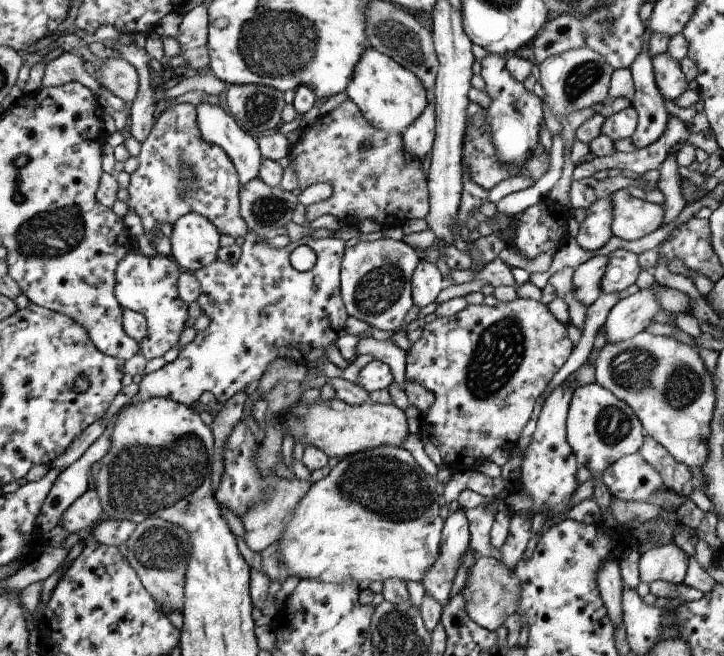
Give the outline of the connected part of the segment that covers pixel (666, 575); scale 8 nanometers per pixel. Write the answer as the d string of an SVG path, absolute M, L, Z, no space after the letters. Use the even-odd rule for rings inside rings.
M674 543L650 548L639 558L639 577L649 585L654 580L682 583L688 568L687 554Z

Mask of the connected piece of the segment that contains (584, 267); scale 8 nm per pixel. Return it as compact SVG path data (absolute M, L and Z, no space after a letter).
M593 256L583 262L573 274L573 295L587 308L600 298L600 280L604 276L608 256Z

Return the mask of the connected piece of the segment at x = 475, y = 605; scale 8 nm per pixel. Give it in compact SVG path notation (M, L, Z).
M477 556L476 562L469 568L464 588L461 590L468 616L487 631L496 631L508 616L517 612L521 601L521 586L518 575L504 563L492 557Z

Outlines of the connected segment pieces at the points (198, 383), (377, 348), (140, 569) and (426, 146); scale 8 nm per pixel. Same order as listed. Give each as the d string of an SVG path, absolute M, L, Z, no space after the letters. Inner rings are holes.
M249 230L241 247L240 260L236 264L216 260L194 272L201 284L201 293L196 301L200 304L202 314L210 318L210 325L204 331L197 331L194 340L184 346L174 362L166 363L160 370L144 374L138 393L132 400L148 401L154 397L164 397L190 407L198 401L203 392L212 392L217 402L226 402L234 393L244 391L250 382L259 380L272 360L282 358L282 340L284 352L288 356L294 356L296 360L298 346L300 360L308 364L327 359L324 350L332 342L335 343L339 336L347 334L345 322L348 314L340 296L341 262L346 250L345 241L334 237L303 237L281 249L273 249L262 244L265 239L264 236ZM300 245L310 246L317 256L314 268L304 272L296 270L289 259L292 250Z
M376 337L361 338L356 344L356 357L360 354L373 354L375 359L385 362L392 371L397 386L405 391L408 386L406 378L406 351L390 340L380 340Z
M150 517L136 525L126 546L128 562L134 567L138 578L160 610L167 615L172 610L181 611L184 608L185 571L192 547L190 533L180 525Z
M428 104L424 112L401 137L404 150L424 162L425 158L431 154L435 141L435 109Z

